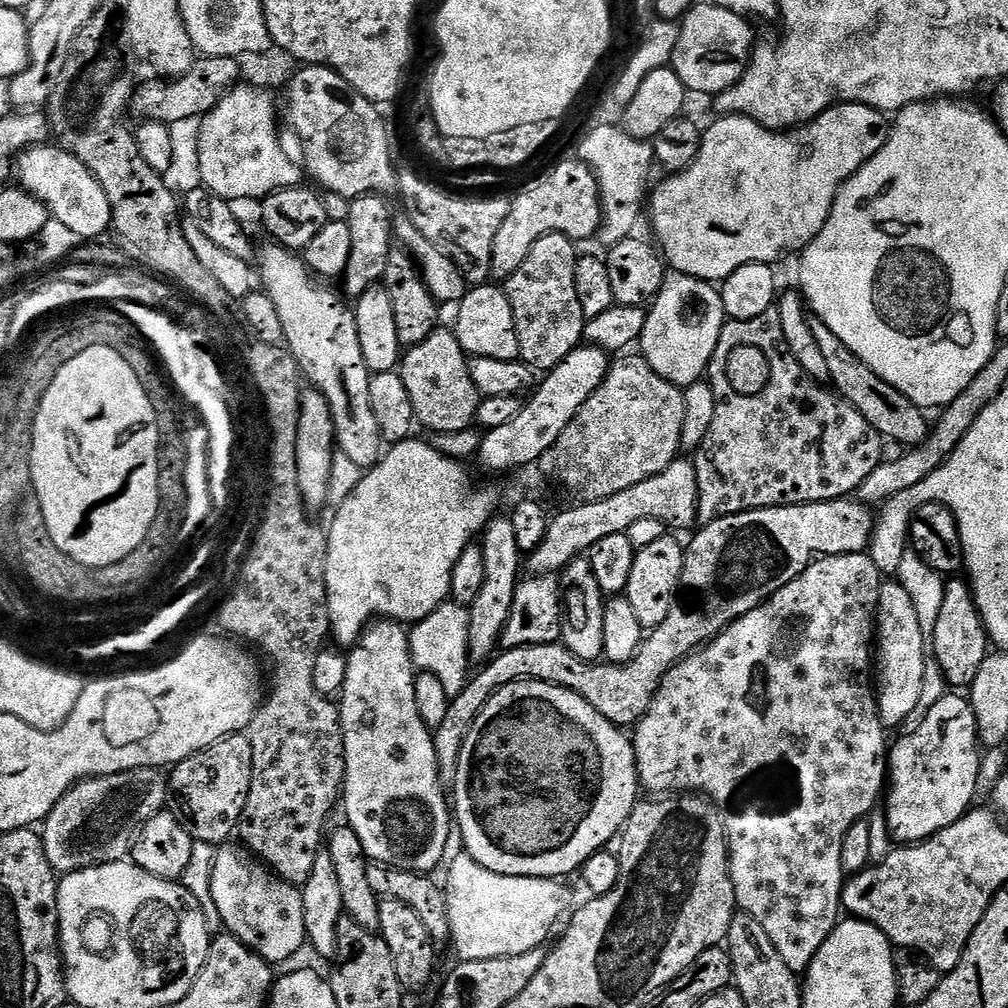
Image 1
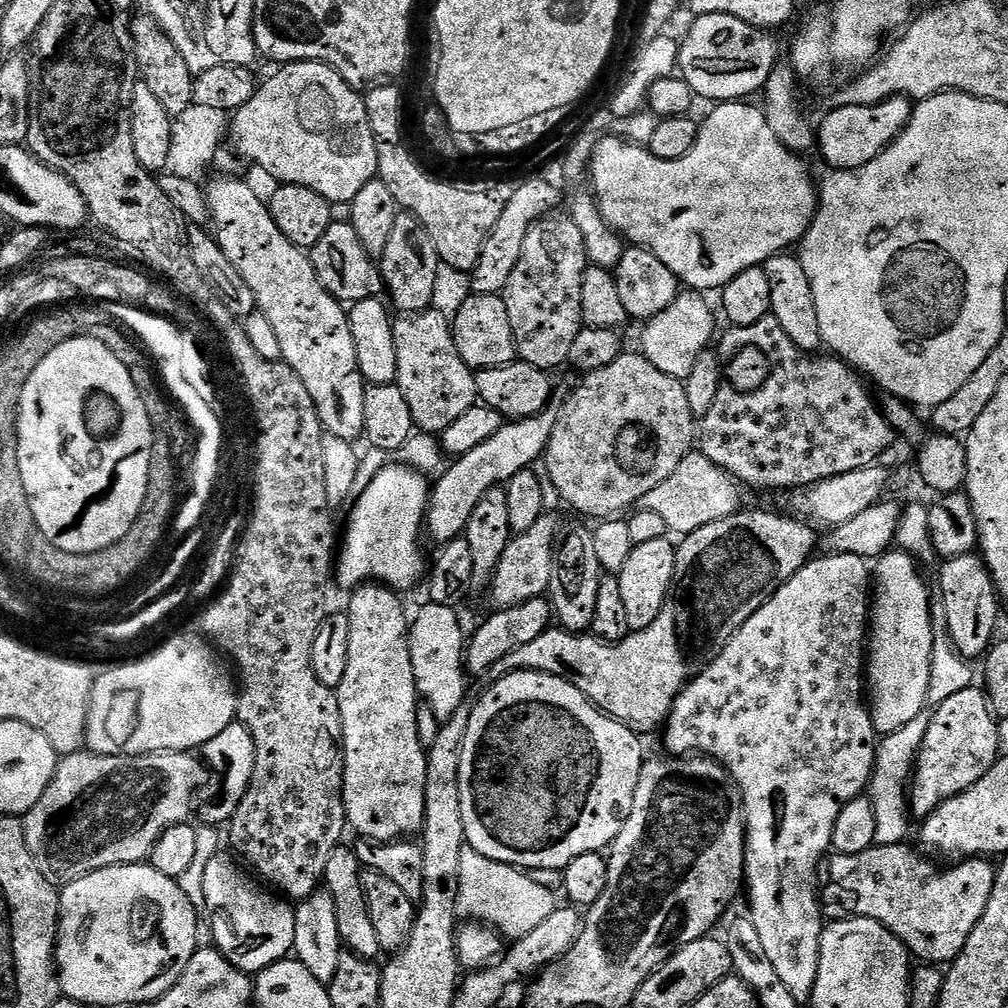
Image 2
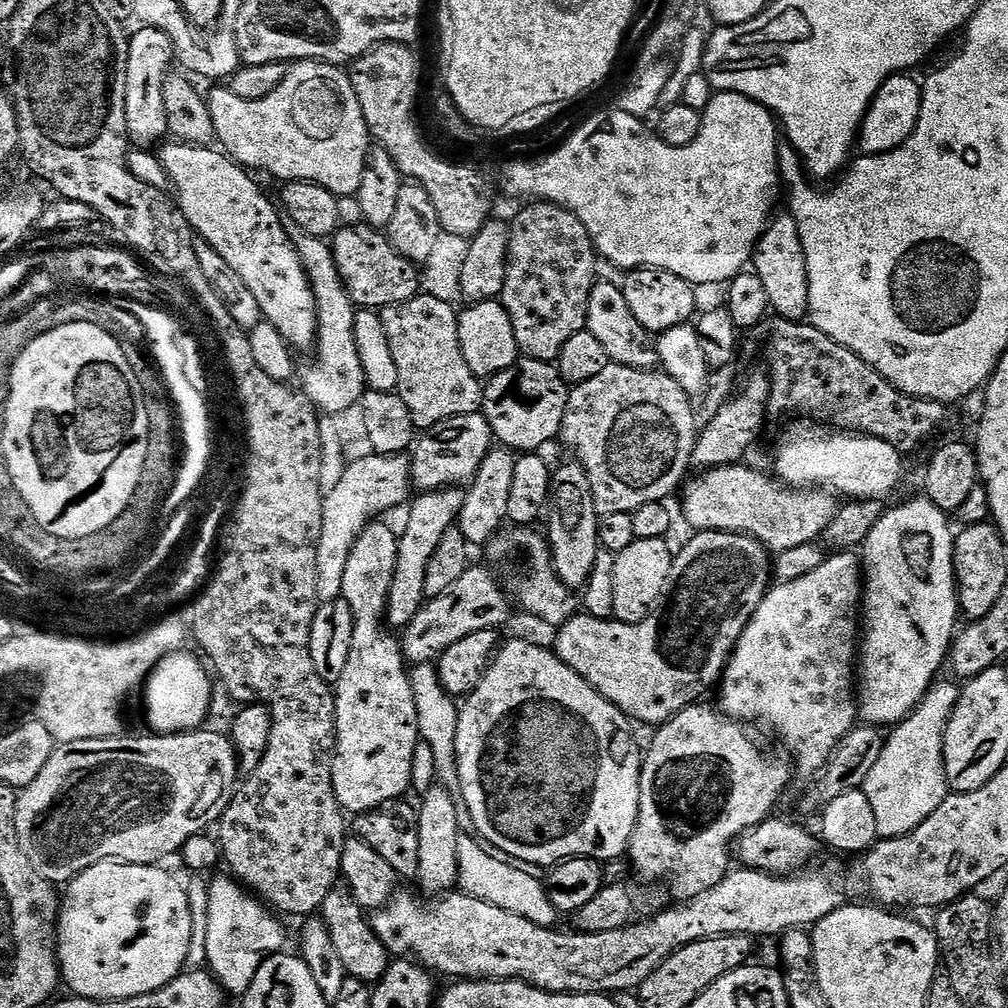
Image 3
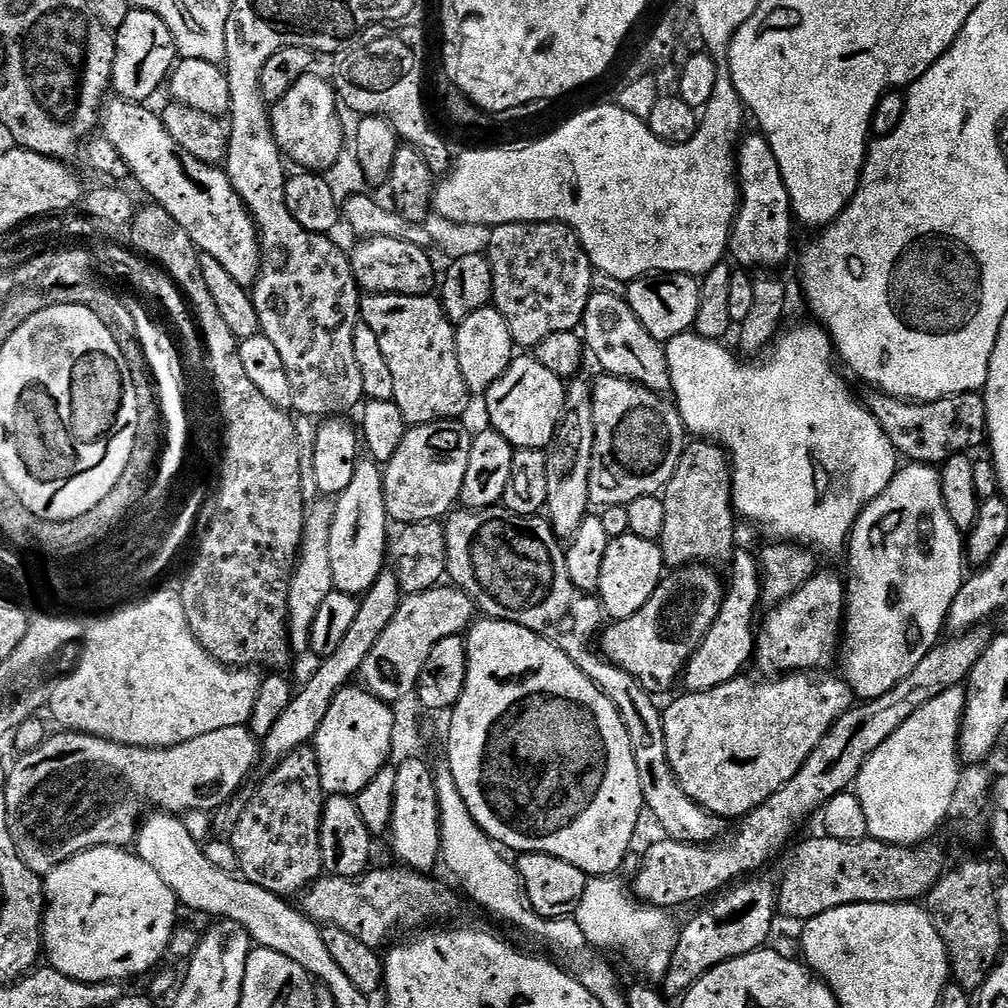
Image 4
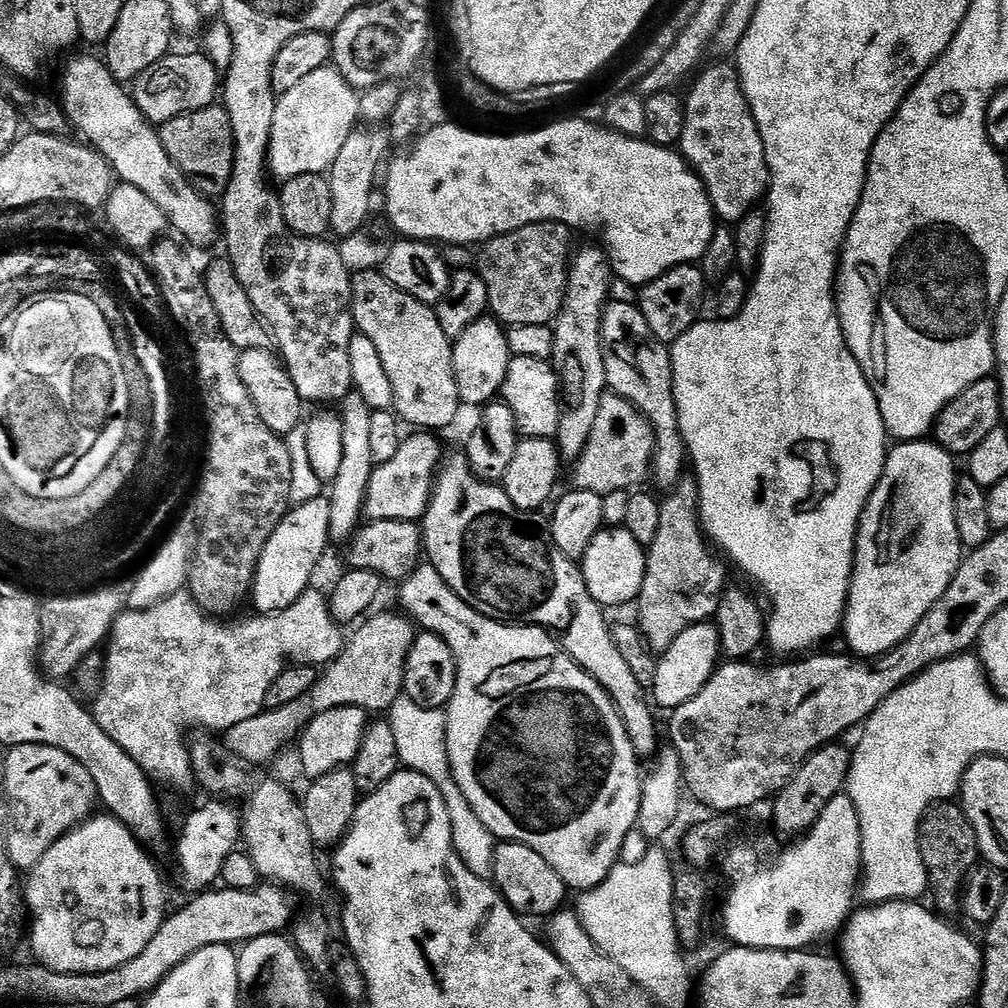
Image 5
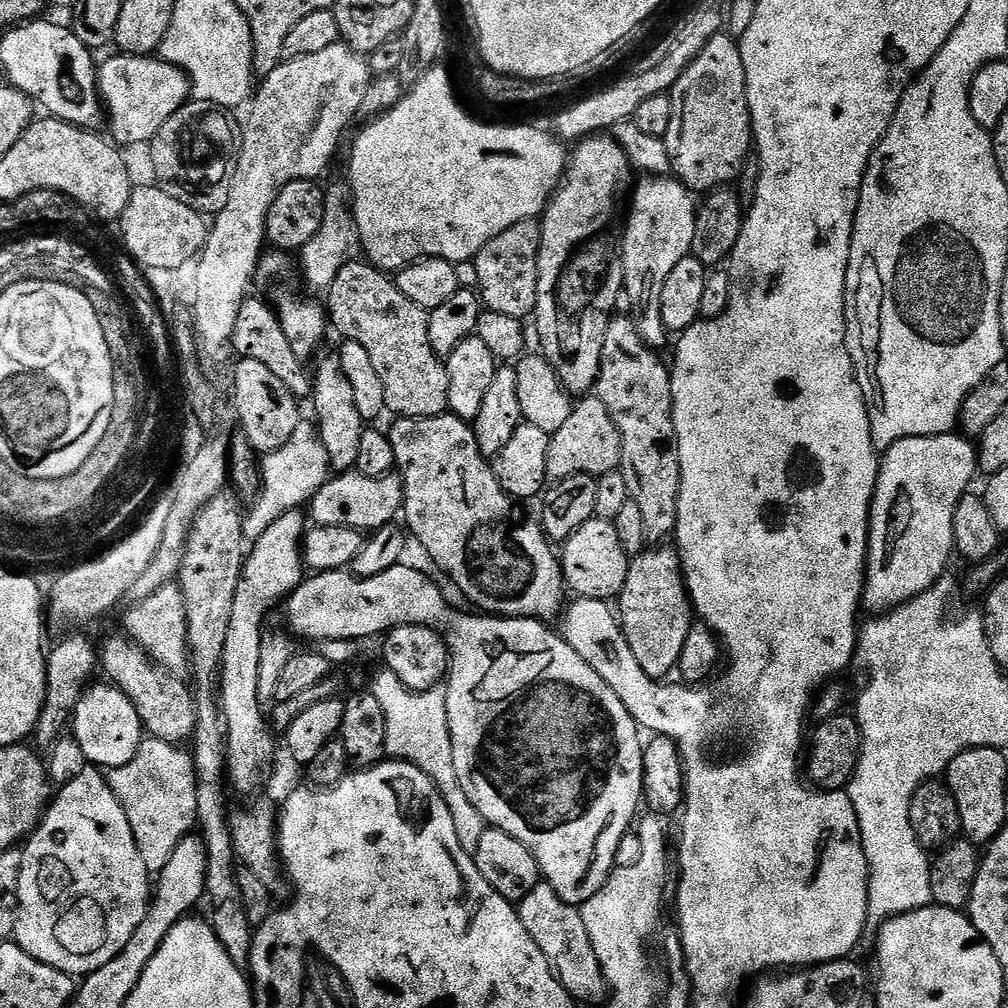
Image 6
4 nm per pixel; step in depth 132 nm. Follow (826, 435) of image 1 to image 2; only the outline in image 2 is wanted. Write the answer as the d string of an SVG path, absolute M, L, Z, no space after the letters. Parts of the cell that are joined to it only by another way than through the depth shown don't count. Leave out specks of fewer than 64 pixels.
M767 315L750 326L732 326L727 329L724 341L718 347L718 355L721 364L725 365L724 381L718 390L718 398L714 406L702 417L702 427L698 432L698 448L704 453L710 462L714 462L722 470L726 470L741 485L749 484L752 488L788 488L787 490L799 490L811 488L813 484L829 480L842 474L850 474L859 468L873 467L883 457L885 450L894 442L894 433L890 422L884 416L881 405L872 401L868 393L869 385L862 379L861 373L851 364L837 358L835 355L809 354L804 349L794 346L790 337L784 333L782 326L778 326L778 318Z

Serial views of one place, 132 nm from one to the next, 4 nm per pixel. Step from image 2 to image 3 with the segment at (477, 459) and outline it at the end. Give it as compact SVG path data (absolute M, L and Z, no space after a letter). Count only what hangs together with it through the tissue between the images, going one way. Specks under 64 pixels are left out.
M459 487L442 488L438 492L426 492L417 497L407 509L408 521L404 524L404 533L401 531L396 541L398 562L390 582L386 613L387 627L392 630L407 628L410 622L414 622L414 614L418 614L421 604L425 603L426 566L430 566L430 558L434 558L434 550L438 548L438 542L442 542L446 530L459 521L464 505L464 492Z

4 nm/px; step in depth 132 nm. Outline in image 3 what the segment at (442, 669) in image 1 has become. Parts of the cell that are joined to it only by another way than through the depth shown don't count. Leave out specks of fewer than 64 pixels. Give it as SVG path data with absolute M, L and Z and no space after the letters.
M435 663L417 664L411 669L410 679L414 690L414 710L418 710L418 730L421 741L430 746L434 753L434 770L436 771L436 784L445 788L454 798L454 806L458 810L458 822L461 829L472 828L470 810L464 805L462 794L462 782L458 774L458 762L456 761L456 743L458 742L458 718L460 708L457 701L442 686L440 675Z

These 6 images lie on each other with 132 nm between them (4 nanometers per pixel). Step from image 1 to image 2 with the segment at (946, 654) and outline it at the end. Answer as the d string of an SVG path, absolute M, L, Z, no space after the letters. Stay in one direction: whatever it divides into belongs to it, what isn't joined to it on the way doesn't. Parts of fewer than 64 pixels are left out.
M975 551L967 552L966 554L962 554L961 556L950 556L947 557L943 561L944 564L940 568L940 596L938 592L938 600L944 603L944 608L942 608L942 614L946 618L946 622L948 623L947 636L951 638L954 642L954 646L956 647L957 652L960 653L961 656L964 657L965 660L969 662L975 662L976 659L979 661L981 657L987 653L988 649L992 647L994 641L997 639L998 633L996 633L996 623L1000 620L1000 607L1002 607L1002 601L996 591L996 583L992 580L991 573L988 572L988 565L984 563L983 555L977 554Z

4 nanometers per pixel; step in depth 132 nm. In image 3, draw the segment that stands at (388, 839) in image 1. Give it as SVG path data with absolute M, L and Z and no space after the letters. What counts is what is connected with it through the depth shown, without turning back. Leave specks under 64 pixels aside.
M372 522L365 527L360 536L357 537L354 542L354 546L350 550L350 560L346 562L346 574L342 577L342 590L340 591L340 596L346 603L350 606L350 610L352 611L352 617L354 618L354 638L350 642L350 658L346 658L346 670L342 670L342 678L338 678L338 682L334 685L334 691L336 693L336 754L332 758L332 781L334 782L334 794L338 798L338 802L340 803L340 807L344 809L345 813L348 814L359 814L361 812L368 812L372 808L381 808L383 804L389 804L391 800L401 799L405 794L404 791L409 791L412 788L412 759L414 758L414 750L416 749L416 745L421 743L420 731L418 730L418 710L414 710L414 690L412 689L412 682L410 679L409 669L406 667L406 661L404 659L404 649L402 647L401 641L399 639L396 640L391 631L386 627L386 613L388 610L388 595L390 594L390 582L394 578L394 566L398 562L398 546L396 545L396 541L398 539L397 533L394 531L391 532L390 529L387 528L384 524L378 524L380 522Z

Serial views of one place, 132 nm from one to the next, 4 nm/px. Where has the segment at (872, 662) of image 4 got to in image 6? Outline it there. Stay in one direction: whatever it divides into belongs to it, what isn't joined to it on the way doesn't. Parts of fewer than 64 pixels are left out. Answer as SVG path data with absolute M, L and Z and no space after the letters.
M945 434L942 436L915 436L914 438L902 438L894 442L894 446L883 449L880 461L880 473L876 479L876 492L872 495L872 514L868 521L868 563L866 565L866 579L864 581L863 607L872 611L872 614L883 614L898 604L905 604L907 600L921 596L927 588L931 588L937 580L945 575L948 563L954 560L954 510L958 502L969 491L972 479L978 476L976 466L976 444L971 439L960 434Z

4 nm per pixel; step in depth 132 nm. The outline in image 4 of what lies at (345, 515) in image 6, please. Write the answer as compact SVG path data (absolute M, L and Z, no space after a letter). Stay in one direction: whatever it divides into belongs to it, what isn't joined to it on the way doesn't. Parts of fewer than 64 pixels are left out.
M459 419L436 420L433 424L418 424L409 427L402 438L402 446L390 458L388 464L383 465L384 474L384 505L388 511L389 521L397 525L407 526L426 522L427 520L443 521L457 507L462 494L462 481L466 478L466 465L470 462L470 446L473 433L467 432L460 425Z

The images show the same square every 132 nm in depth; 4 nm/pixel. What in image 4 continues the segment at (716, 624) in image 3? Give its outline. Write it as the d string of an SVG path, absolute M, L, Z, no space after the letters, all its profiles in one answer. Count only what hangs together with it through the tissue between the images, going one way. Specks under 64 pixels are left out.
M689 564L669 571L638 614L609 623L603 629L603 655L626 670L647 692L670 691L683 677L688 660L719 616L726 584L716 572L719 571L707 564Z

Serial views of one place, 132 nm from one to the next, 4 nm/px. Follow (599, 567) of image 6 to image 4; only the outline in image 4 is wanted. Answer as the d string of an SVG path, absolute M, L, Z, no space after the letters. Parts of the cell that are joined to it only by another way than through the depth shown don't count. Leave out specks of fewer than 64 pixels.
M630 531L625 536L611 537L606 546L606 559L602 561L602 582L598 593L605 617L615 622L638 614L638 610L650 602L665 575L664 555L657 541L638 538Z

